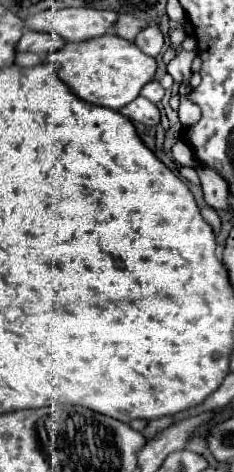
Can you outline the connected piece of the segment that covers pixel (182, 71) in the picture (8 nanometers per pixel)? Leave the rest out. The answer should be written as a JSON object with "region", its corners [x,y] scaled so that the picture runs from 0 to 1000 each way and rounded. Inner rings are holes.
{"region":[[[765,106],[756,119],[714,136],[714,153],[739,161],[748,178],[808,178],[816,169],[816,136],[825,123],[842,119],[842,110],[799,110],[799,106]]]}

